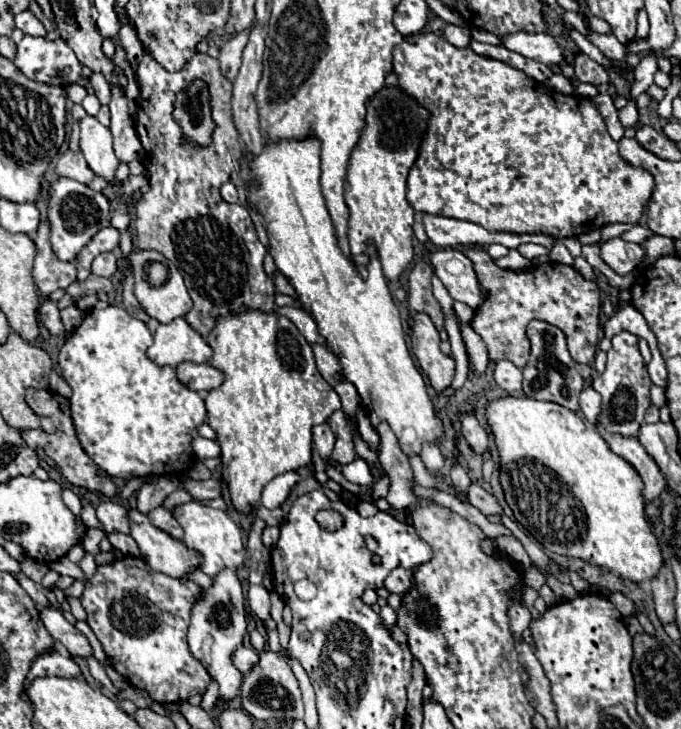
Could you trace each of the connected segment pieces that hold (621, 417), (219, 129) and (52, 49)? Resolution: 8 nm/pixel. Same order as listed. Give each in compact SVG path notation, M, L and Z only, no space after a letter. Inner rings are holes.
M620 332L612 338L612 348L608 350L608 362L604 374L596 376L592 382L592 388L602 396L602 414L598 422L600 432L610 434L624 434L632 436L638 432L640 424L644 422L644 412L650 406L650 386L652 380L648 376L648 370L644 366L642 354L638 350L638 336L632 332Z
M196 52L178 72L168 72L152 56L145 54L138 68L138 84L140 102L135 128L150 159L150 164L144 163L150 172L150 192L142 194L136 202L136 248L156 250L176 264L194 302L186 320L200 334L208 334L220 314L240 312L244 308L272 312L276 288L262 268L266 246L258 240L248 210L240 204L228 204L220 196L220 186L230 180L234 170L240 168L238 158L242 154L230 106L232 82L228 82L220 72L216 58ZM196 78L208 82L210 86L216 130L208 148L182 144L178 124L172 118L176 92L188 88Z
M24 36L22 42L18 42L18 54L16 54L14 64L26 78L30 78L34 82L42 82L42 84L50 84L50 86L68 86L68 84L88 86L90 84L90 80L82 76L82 64L78 62L72 48L64 42L64 38L50 42L46 38Z

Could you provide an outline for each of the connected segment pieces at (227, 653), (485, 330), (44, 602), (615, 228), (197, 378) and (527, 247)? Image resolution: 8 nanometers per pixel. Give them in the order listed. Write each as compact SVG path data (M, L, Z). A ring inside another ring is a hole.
M226 568L214 578L214 586L204 592L204 598L194 604L192 620L190 620L190 628L188 628L188 644L190 644L192 656L198 662L202 662L202 666L208 670L208 674L220 686L216 706L222 706L222 704L234 700L240 692L242 674L232 664L232 654L242 644L242 638L246 634L245 596L242 586L240 586L236 572Z
M480 248L464 250L464 254L474 262L480 286L486 292L486 302L476 310L472 326L486 342L488 354L494 362L510 360L522 368L530 356L526 326L530 320L544 320L552 322L566 334L570 354L576 362L592 364L600 332L600 290L594 280L586 280L580 272L566 264L546 262L532 266L530 270L514 272L498 268L494 260Z
M18 574L16 580L18 580L20 586L30 594L30 598L36 602L38 608L48 608L48 606L52 606L52 604L48 602L48 598L46 598L46 594L44 594L44 588L42 588L40 584L32 582L32 580L30 580L28 576L24 576L24 574Z
M608 224L604 230L602 230L602 242L608 240L608 238L614 238L614 236L620 236L622 232L630 230L632 226L630 224Z
M182 362L178 368L178 378L182 384L186 384L188 388L202 392L202 390L214 390L224 382L224 374L222 370L214 368L212 364L204 362L204 364L196 364L196 362Z
M522 244L522 246L518 248L518 252L520 252L524 258L528 258L528 260L538 258L538 256L548 256L548 248L544 248L544 246L540 246L540 244Z

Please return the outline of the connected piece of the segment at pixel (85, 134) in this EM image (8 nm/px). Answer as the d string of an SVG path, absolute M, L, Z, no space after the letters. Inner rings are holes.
M86 116L80 120L80 148L94 170L96 176L104 176L108 182L114 180L114 172L118 168L118 160L112 150L112 134L106 126L98 122L96 116Z

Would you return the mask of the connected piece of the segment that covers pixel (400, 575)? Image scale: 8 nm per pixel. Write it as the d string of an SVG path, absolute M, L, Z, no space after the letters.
M404 568L392 570L390 576L386 578L386 588L392 594L406 594L408 590L412 590L412 572Z

